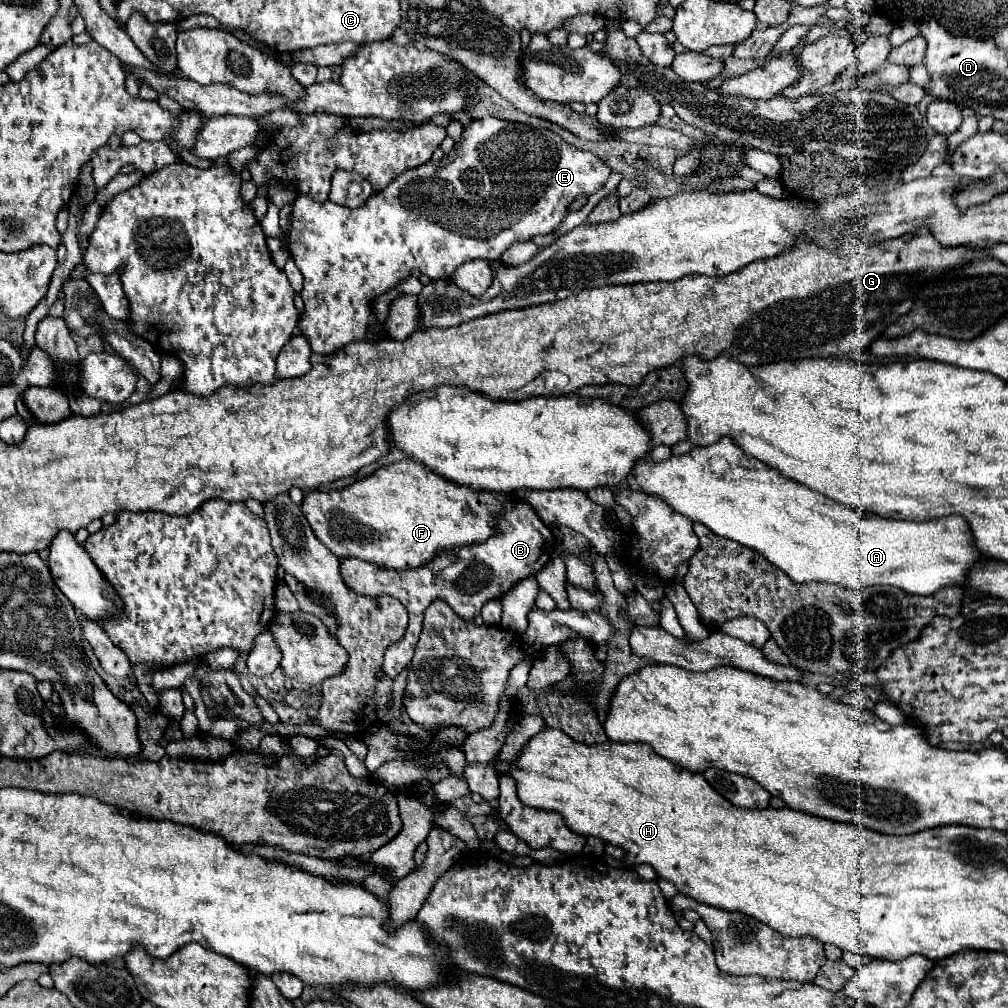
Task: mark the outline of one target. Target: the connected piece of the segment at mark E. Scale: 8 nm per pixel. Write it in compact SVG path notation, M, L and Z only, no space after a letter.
M483 117L483 119L473 119L463 127L463 135L459 139L459 143L455 143L455 147L451 149L451 153L443 155L441 161L427 161L411 171L405 171L403 175L397 175L385 189L375 191L371 195L371 199L367 199L367 203L363 203L357 209L349 209L349 207L339 207L337 203L325 201L319 203L307 195L297 195L295 199L295 211L293 211L293 219L291 219L291 235L287 237L287 249L291 251L291 257L295 259L295 265L299 267L299 271L303 273L303 303L305 303L305 313L301 317L301 331L303 335L309 339L313 353L321 353L327 355L331 351L337 351L339 347L353 343L353 341L377 341L381 339L383 333L383 325L377 323L377 319L371 313L371 301L389 291L393 285L397 285L401 279L405 279L413 269L419 269L423 275L427 275L431 281L439 281L439 279L449 279L455 271L455 267L459 267L465 261L471 259L491 259L497 261L499 255L513 243L517 241L527 241L533 235L549 235L553 233L565 219L565 215L569 213L569 205L577 195L593 195L595 191L599 191L605 181L611 175L611 167L607 167L607 163L603 163L603 159L599 159L595 153L591 151L583 151L577 149L575 145L565 143L557 133L553 131L545 131L541 133L541 137L533 135L531 141L517 133L517 131L509 131L509 121L497 119L497 117Z

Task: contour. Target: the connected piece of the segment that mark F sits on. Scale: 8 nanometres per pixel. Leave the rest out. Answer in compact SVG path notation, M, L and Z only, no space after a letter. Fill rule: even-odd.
M413 459L391 463L379 467L373 475L345 487L339 491L307 491L301 503L301 511L309 521L315 537L327 545L327 549L343 559L357 557L371 561L385 569L407 569L427 563L439 547L457 547L477 541L485 541L495 533L495 519L505 503L503 493L485 493L485 491L467 491L467 487L455 487L437 475L431 475L427 467L419 467Z

